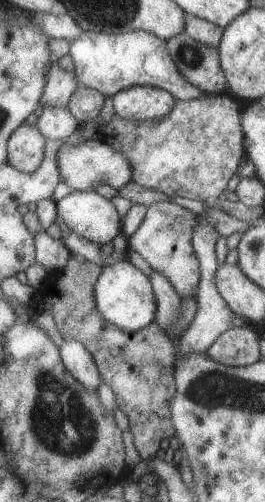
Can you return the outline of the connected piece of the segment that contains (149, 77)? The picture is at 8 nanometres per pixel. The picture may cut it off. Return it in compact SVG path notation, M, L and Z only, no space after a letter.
M81 29L80 35L68 44L75 80L97 91L103 98L112 98L119 91L134 86L150 86L167 91L181 102L198 99L202 95L199 89L181 78L167 54L165 43L151 33L134 30L123 34L103 34Z

